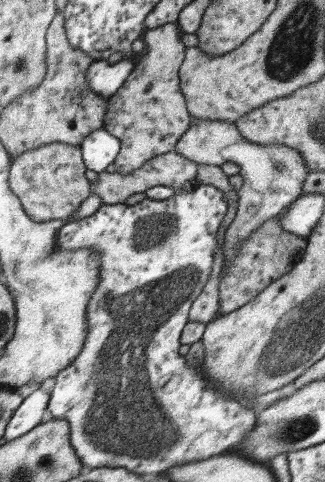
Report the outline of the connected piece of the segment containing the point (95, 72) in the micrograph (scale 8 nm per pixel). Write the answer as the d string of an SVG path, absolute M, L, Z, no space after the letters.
M119 60L114 64L93 61L87 69L87 82L93 92L110 97L123 86L134 69L132 60Z

